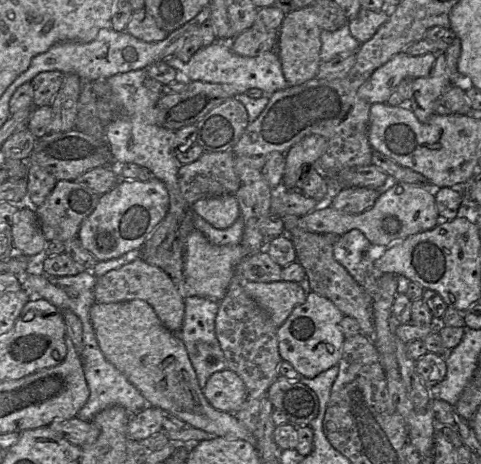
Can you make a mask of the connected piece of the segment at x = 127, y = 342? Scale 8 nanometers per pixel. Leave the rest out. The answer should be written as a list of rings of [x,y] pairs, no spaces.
[[[146,301],[96,302],[91,306],[89,316],[100,350],[136,387],[148,405],[171,413],[183,421],[185,427],[200,429],[216,437],[237,438],[255,444],[254,435],[234,414],[216,410],[208,403],[179,334],[164,327]]]

